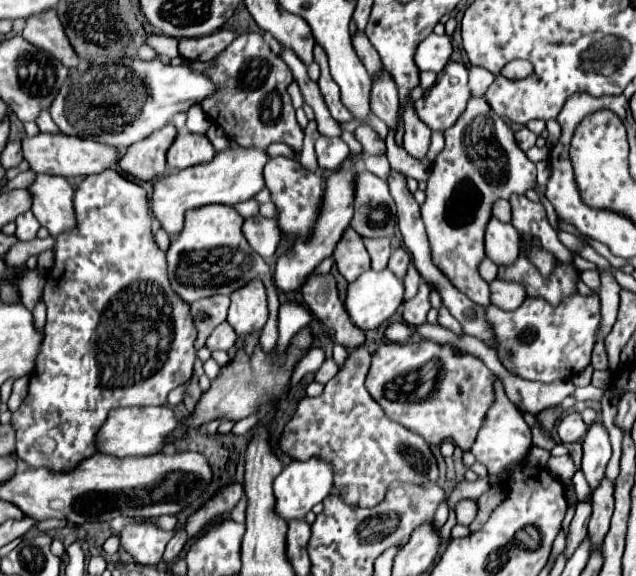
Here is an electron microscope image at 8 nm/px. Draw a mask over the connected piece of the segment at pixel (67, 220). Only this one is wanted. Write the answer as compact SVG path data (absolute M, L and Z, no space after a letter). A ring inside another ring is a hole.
M35 174L35 180L27 190L33 198L31 212L51 236L59 236L75 226L73 188L67 178Z

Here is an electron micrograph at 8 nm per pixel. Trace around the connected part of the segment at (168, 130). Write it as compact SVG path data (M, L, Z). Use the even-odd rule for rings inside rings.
M167 124L165 128L153 132L153 136L129 146L125 156L119 160L119 168L131 178L143 182L163 176L167 168L165 152L173 142L173 136L177 136L177 130Z

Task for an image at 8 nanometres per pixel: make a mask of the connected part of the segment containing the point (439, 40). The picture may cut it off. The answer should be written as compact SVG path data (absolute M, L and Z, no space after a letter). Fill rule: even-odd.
M429 34L415 52L415 64L419 70L431 70L441 72L441 68L447 64L451 56L451 40L449 36L437 36Z

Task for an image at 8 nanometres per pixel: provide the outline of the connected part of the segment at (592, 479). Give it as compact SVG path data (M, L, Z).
M593 422L583 440L583 464L581 470L591 486L597 488L601 476L605 476L605 466L611 458L611 444L607 436L607 428L601 422Z

